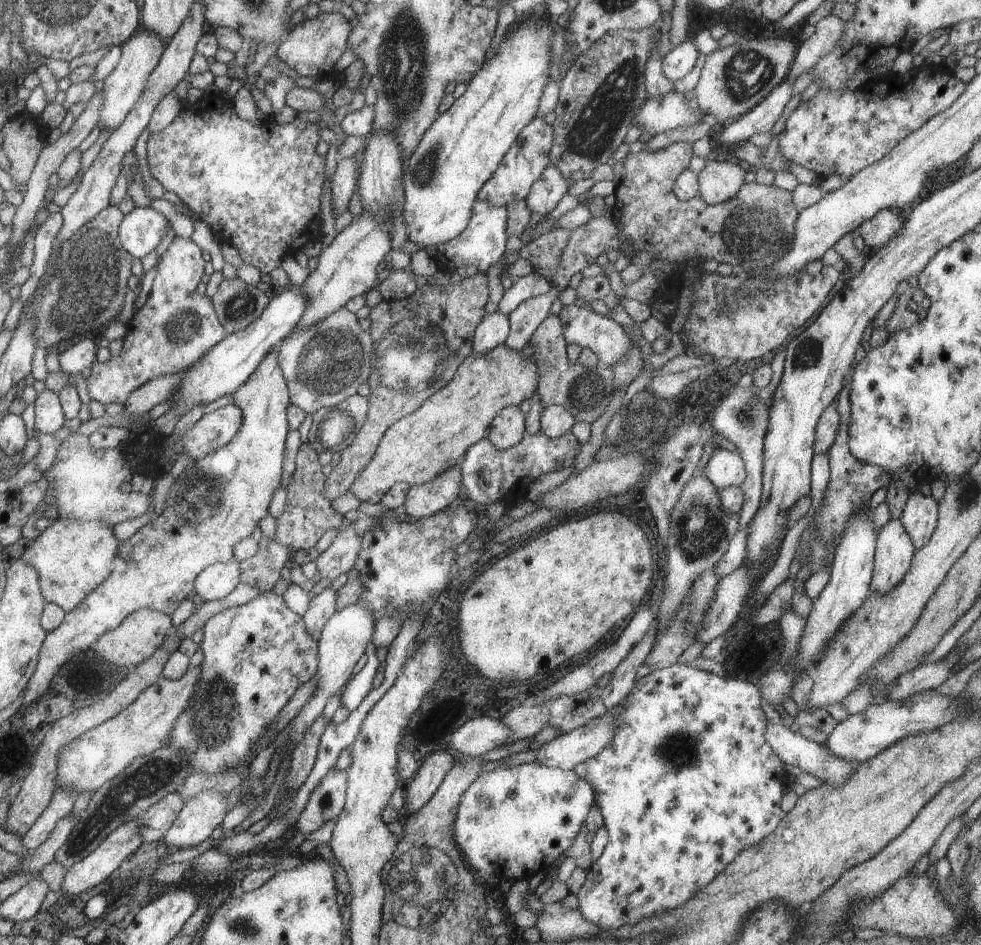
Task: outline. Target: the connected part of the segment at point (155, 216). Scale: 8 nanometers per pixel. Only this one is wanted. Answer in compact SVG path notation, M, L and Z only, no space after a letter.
M137 207L126 214L120 227L121 246L134 259L142 259L153 252L169 230L170 221L162 211Z

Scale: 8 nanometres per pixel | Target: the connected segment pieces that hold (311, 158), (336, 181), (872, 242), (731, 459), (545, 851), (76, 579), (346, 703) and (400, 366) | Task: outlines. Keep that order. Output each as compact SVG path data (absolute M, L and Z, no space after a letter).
M214 96L214 100L212 102L208 100L206 104L204 100L195 104L187 103L168 128L150 135L148 165L150 165L150 173L164 187L164 190L178 195L178 198L191 212L196 213L200 220L205 221L220 244L228 243L236 247L244 263L252 264L261 273L269 274L282 265L284 256L296 254L296 250L301 251L304 244L307 245L310 240L316 241L316 238L320 236L320 194L322 194L322 184L324 184L324 166L326 166L324 162L326 160L316 154L316 144L320 140L318 129L319 126L315 123L300 122L298 117L290 124L277 124L273 117L261 123L249 122L236 115L230 98L226 100L222 96Z
M355 156L338 160L338 167L332 178L332 207L333 216L337 217L349 210L350 200L357 188L360 164Z
M886 209L878 212L874 219L863 223L857 234L862 235L865 244L876 251L885 247L893 239L894 234L902 228L903 224L898 212Z
M720 447L714 449L712 458L704 466L707 480L710 480L718 491L727 487L741 487L748 475L744 458L738 452L729 452Z
M535 762L514 766L498 767L492 772L482 773L482 780L474 782L461 799L457 809L457 818L453 825L453 836L466 854L466 860L474 871L486 880L495 874L507 885L511 881L528 880L550 869L550 864L566 850L569 851L578 830L582 828L592 804L594 804L593 786L589 781L578 778L573 770L562 771L551 767L536 765Z
M56 519L53 524L42 531L40 537L33 541L31 546L28 546L21 555L20 559L25 563L32 567L34 567L39 575L41 576L41 588L43 595L45 596L46 602L50 602L56 604L59 608L62 608L66 613L74 611L74 608L77 608L90 594L98 587L100 584L104 583L109 577L112 572L112 563L116 560L117 553L119 552L119 547L121 546L121 542L118 541L118 538L114 536L113 526L107 524L105 521L82 521L82 520L72 520L68 523L64 521L60 521Z
M377 652L368 654L368 662L366 666L353 675L353 679L349 680L341 692L342 706L352 713L359 708L359 705L364 701L364 698L372 691L372 683L376 674L378 674L378 667L380 662L378 660Z
M476 272L473 276L464 277L460 284L426 285L418 288L409 298L392 302L383 301L370 310L372 329L377 332L374 340L381 349L378 357L379 365L373 371L374 376L370 376L372 393L367 397L370 409L364 425L356 433L352 444L344 448L340 454L340 462L330 474L327 484L327 496L330 501L351 490L357 477L372 462L381 440L385 437L386 430L392 424L414 413L429 397L450 383L460 364L473 352L473 337L484 322L488 299L487 274Z

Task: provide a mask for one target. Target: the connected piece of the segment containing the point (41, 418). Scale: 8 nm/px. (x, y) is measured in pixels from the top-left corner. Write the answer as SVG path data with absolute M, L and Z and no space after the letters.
M45 390L34 404L36 409L35 428L40 433L56 433L65 421L64 408L58 394Z

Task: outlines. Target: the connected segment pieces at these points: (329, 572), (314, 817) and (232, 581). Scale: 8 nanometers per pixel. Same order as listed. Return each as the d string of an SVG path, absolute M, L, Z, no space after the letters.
M354 525L339 530L332 545L316 560L321 577L334 581L340 574L352 571L358 561L362 544L363 538L356 532Z
M334 768L322 776L320 785L311 793L306 808L302 810L296 830L315 832L326 822L337 818L343 812L346 795L346 771Z
M236 559L212 564L198 574L195 594L201 596L203 602L225 599L232 593L232 590L236 589L236 586L240 585L240 570L240 564L236 562Z

